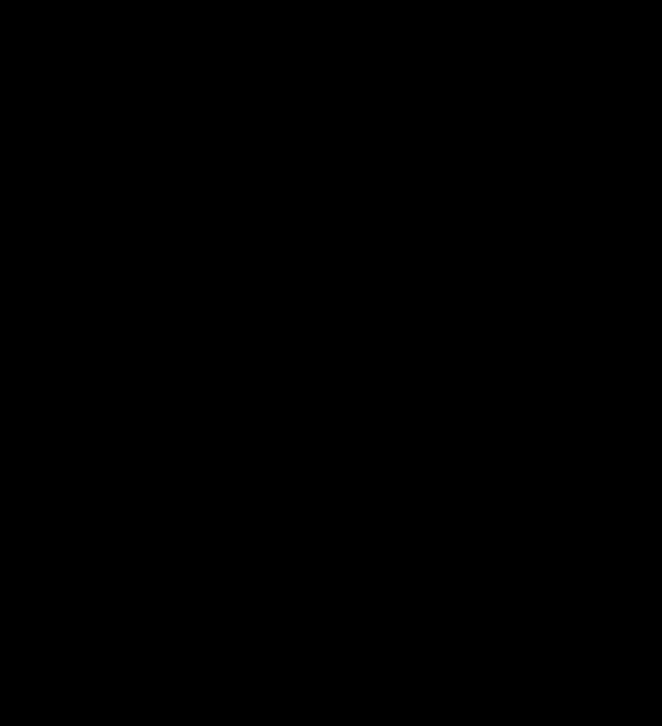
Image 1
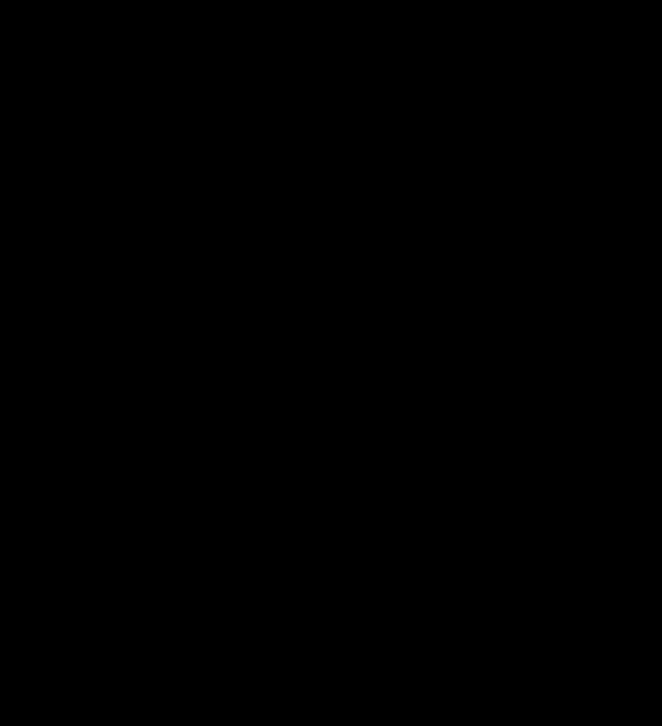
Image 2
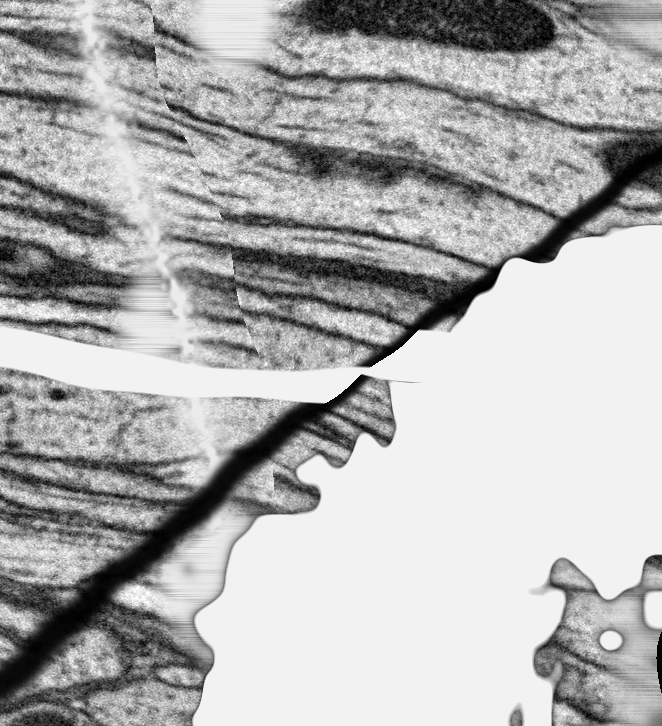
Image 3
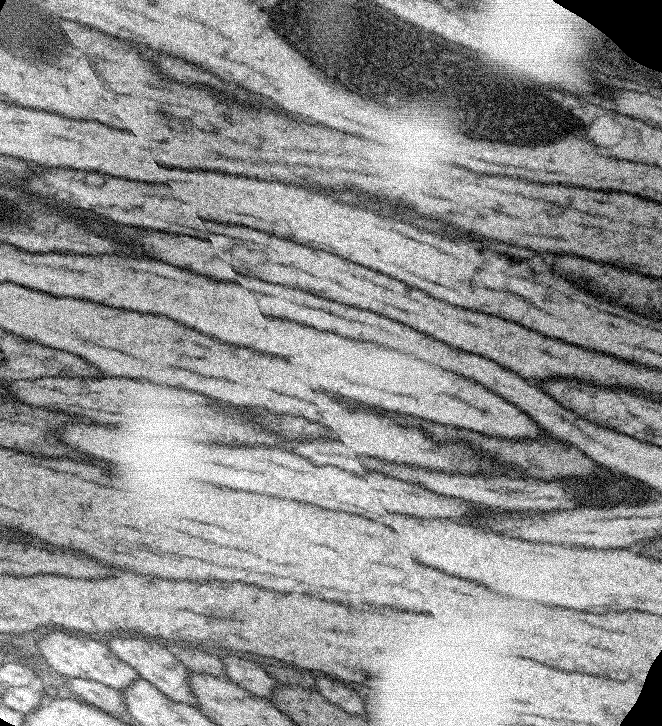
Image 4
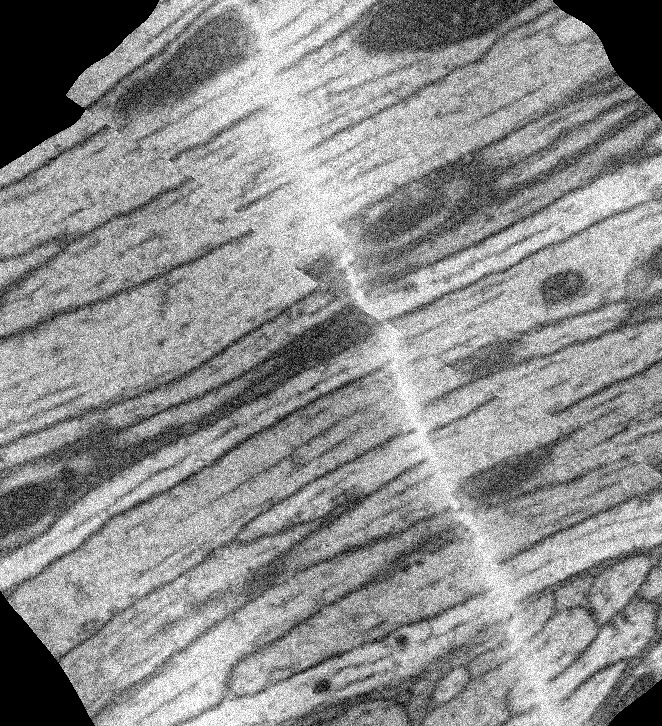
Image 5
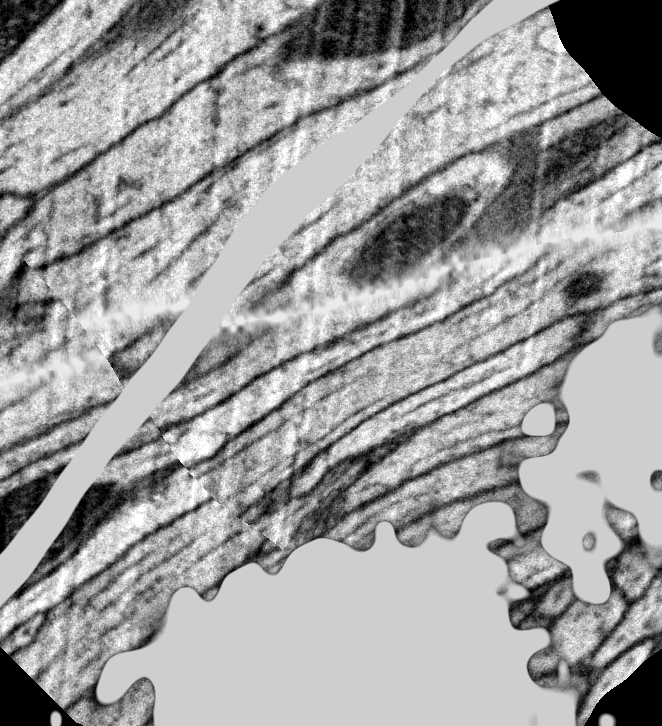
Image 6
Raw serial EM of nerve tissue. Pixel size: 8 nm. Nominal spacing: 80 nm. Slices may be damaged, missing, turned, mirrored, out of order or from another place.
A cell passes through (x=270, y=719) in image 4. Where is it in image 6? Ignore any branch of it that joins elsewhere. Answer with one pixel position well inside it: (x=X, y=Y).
(x=590, y=620)

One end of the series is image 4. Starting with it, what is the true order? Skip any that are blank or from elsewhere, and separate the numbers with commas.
4, 3, 5, 6

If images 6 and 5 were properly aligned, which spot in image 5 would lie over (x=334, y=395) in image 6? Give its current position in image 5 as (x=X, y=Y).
(x=339, y=415)

